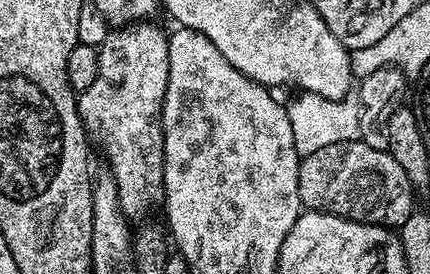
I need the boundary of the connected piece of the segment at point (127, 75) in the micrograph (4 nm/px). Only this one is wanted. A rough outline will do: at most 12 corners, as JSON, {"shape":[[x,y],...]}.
{"shape":[[115,26],[77,96],[134,221],[164,199],[167,32]]}

